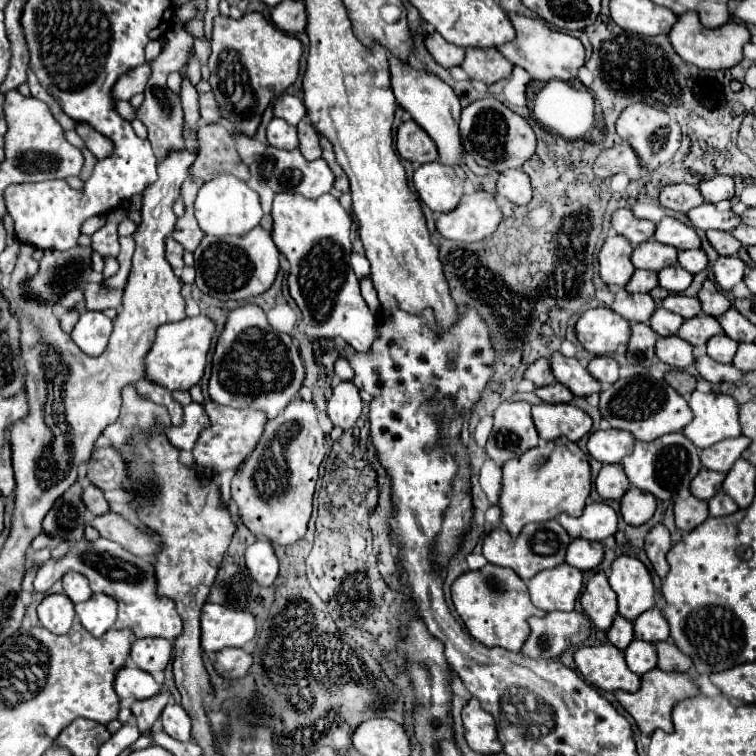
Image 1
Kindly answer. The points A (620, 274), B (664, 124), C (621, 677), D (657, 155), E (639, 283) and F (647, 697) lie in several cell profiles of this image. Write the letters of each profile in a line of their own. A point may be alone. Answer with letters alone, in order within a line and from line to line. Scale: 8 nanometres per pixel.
A
B D
C
E
F

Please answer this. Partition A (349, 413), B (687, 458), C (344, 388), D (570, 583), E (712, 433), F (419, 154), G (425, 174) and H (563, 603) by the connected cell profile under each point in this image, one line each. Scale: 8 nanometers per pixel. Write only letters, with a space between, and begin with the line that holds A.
A C
B
D H
E
F
G

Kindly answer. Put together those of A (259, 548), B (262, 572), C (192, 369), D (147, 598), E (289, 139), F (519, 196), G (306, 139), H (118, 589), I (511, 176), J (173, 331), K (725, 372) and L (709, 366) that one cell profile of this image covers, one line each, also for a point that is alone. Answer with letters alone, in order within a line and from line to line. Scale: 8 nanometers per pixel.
A B
C J
D H
E
F I
G
K L

